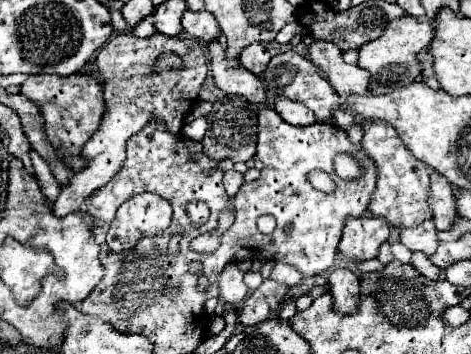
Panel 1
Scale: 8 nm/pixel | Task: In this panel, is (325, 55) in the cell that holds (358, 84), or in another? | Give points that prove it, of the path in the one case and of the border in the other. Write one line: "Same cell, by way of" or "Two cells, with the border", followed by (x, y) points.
Same cell, by way of (341, 69)

